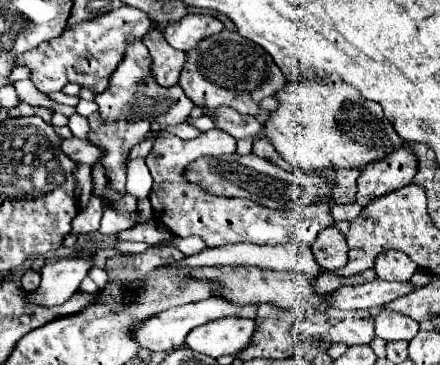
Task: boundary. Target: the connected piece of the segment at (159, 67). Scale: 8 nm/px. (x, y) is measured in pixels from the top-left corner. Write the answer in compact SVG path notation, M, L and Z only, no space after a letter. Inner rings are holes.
M152 29L146 35L144 45L148 47L148 51L152 55L152 71L154 71L154 77L158 79L158 83L164 87L176 85L180 81L180 73L186 63L186 53L174 49L166 41L162 29Z

